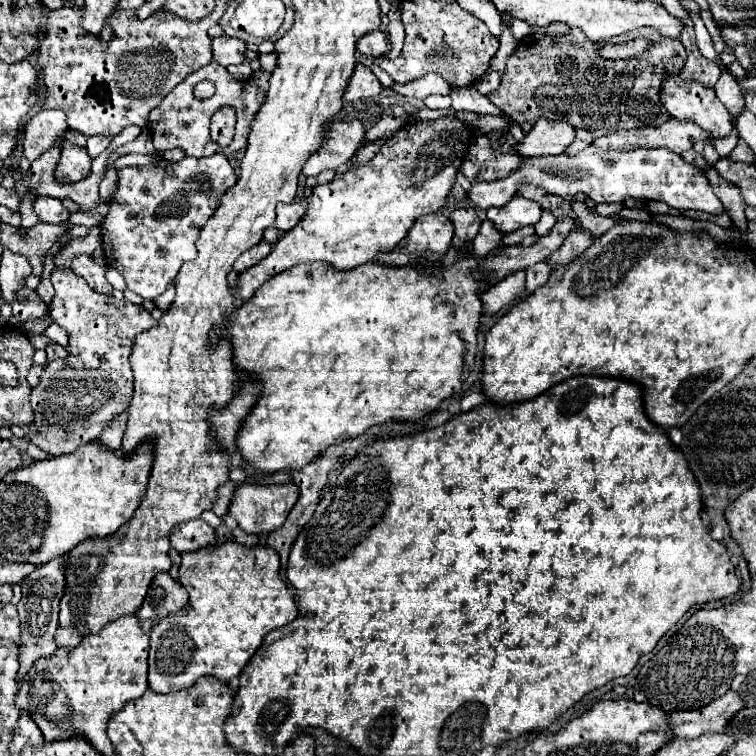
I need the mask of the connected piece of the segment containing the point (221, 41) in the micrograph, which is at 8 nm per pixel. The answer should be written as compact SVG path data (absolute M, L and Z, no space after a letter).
M213 38L213 60L221 66L231 66L231 64L241 64L245 60L245 42L239 38Z

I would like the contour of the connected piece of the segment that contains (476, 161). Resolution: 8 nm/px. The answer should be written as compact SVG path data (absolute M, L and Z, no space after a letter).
M477 132L473 138L475 142L469 144L469 156L465 156L461 172L463 176L475 184L475 182L493 182L505 178L521 160L513 152L497 152L485 134Z

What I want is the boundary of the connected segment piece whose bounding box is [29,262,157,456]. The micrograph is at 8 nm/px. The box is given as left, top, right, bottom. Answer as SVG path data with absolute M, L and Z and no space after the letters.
M55 262L51 282L55 286L55 298L49 306L49 316L69 332L69 356L45 366L39 386L31 392L39 434L29 436L29 440L47 454L61 456L93 442L93 436L99 436L115 416L129 408L133 396L129 366L131 346L135 334L153 328L157 320L139 304L125 298L115 300L113 296L91 290L83 278L73 274L73 270L57 268Z

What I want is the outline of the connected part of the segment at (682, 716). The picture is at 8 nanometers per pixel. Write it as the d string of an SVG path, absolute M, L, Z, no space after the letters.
M729 690L725 696L713 700L705 708L691 712L673 712L671 730L679 738L697 738L705 732L725 732L729 720L745 708L745 702L735 690Z

